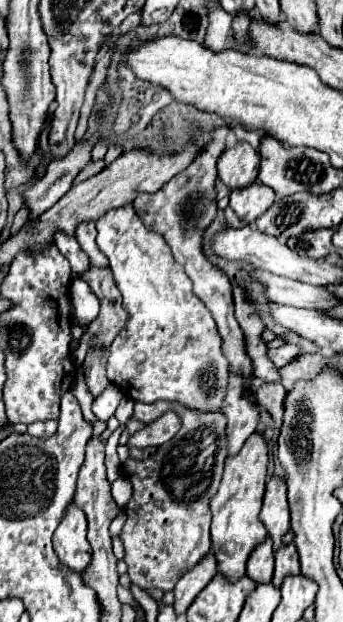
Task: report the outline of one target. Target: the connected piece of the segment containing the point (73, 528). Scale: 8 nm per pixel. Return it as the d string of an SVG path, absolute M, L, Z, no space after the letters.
M72 502L54 532L54 550L60 562L76 572L82 572L92 560L92 548L86 540L86 516Z

